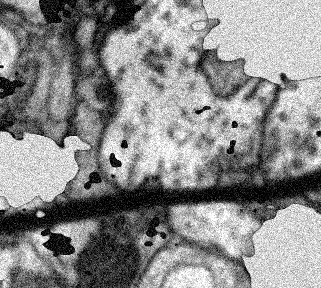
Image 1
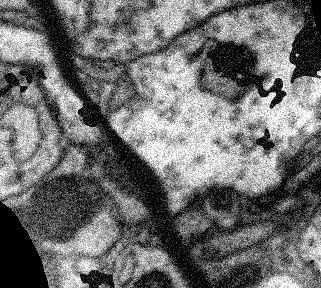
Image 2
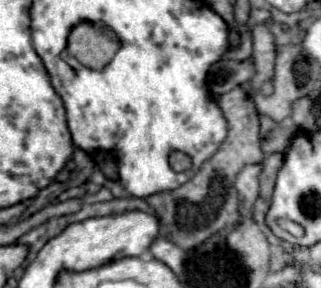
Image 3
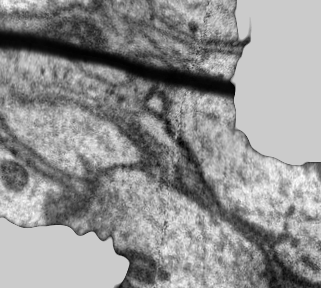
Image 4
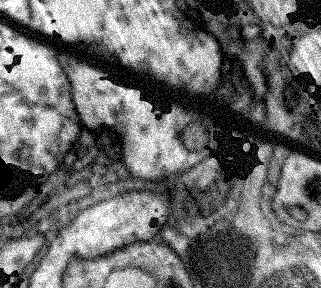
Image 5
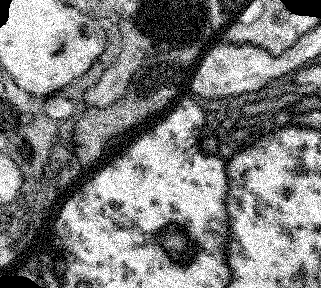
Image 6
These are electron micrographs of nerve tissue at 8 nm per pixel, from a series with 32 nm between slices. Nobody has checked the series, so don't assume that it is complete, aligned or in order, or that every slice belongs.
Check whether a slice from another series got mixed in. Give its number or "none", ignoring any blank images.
4

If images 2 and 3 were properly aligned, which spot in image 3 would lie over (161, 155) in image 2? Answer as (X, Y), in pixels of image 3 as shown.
(163, 125)

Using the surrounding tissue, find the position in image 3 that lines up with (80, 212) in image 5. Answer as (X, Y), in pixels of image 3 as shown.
(71, 224)

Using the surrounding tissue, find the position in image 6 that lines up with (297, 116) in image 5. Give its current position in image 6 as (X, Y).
(19, 132)

